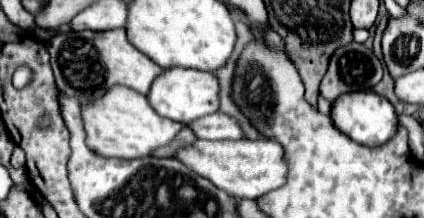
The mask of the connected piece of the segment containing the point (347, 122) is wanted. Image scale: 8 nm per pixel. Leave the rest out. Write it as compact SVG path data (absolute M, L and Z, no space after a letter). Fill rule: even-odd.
M356 91L356 95L346 95L344 99L332 103L332 121L346 137L366 147L380 147L388 143L396 135L400 125L398 113L392 103L374 91Z

